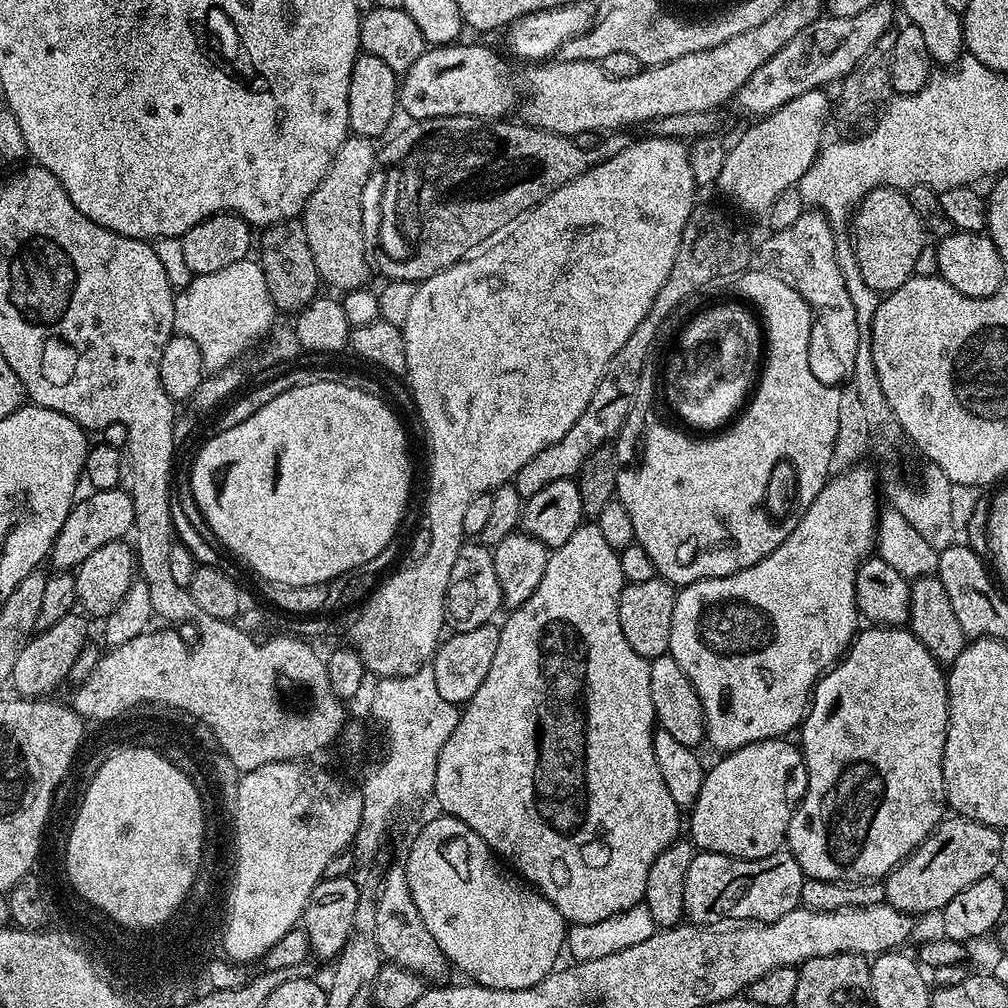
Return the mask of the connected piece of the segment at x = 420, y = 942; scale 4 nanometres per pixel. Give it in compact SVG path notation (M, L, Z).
M396 866L384 876L384 881L378 884L376 897L378 910L378 946L381 957L389 964L396 964L416 973L428 982L440 982L444 971L449 971L448 960L442 954L438 942L434 942L434 934L426 930L422 922L422 914L418 914L418 906L414 906L414 898L410 898L410 890L406 882L403 867Z

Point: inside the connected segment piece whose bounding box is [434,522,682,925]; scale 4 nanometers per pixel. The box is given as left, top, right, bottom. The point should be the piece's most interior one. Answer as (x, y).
(552, 763)

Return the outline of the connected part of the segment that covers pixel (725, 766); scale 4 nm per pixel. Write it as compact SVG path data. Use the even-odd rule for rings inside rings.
M784 738L756 740L733 752L721 755L720 761L704 774L702 790L692 804L692 833L690 839L697 849L706 852L721 852L739 860L761 860L770 854L781 851L788 839L788 827L792 821L793 805L788 805L788 779L796 764L801 763L802 752L795 743L787 744Z

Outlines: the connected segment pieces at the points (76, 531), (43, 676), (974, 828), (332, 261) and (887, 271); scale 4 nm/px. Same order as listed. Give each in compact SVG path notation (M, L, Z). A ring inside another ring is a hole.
M123 487L102 488L88 496L77 499L71 510L68 512L66 522L62 522L62 530L58 530L58 538L52 544L50 553L51 567L56 570L75 570L80 567L80 563L98 546L106 546L106 542L124 540L132 532L134 522L134 502L131 491Z
M70 614L54 622L54 626L37 631L22 650L22 654L18 654L10 684L20 691L17 693L21 697L40 698L45 694L52 694L60 683L64 684L73 674L77 667L76 659L79 658L80 651L84 648L84 639L88 636L88 628L84 625L85 617L76 615Z
M949 815L940 821L940 825L901 864L896 865L887 876L883 877L886 902L909 914L939 913L948 905L950 898L954 898L954 894L962 894L962 890L966 890L966 886L993 875L997 871L995 868L1001 867L1001 854L1002 835L997 829L986 826L977 820L968 820L965 816Z
M349 135L347 140L342 142L342 146L338 146L338 154L334 154L334 158L330 162L330 170L326 170L326 174L322 178L322 182L314 190L314 194L310 194L310 198L306 202L302 213L302 223L306 230L306 242L310 242L310 254L314 254L314 266L318 270L321 281L325 285L328 284L332 288L340 288L341 293L352 292L355 288L363 288L369 283L368 281L368 256L364 253L364 212L360 207L364 204L364 191L368 188L368 179L372 176L372 167L378 164L378 148L375 143L367 136Z
M875 188L860 199L850 221L850 244L856 247L856 268L872 292L898 290L913 276L914 262L926 244L924 224L908 201L909 193L898 188Z

